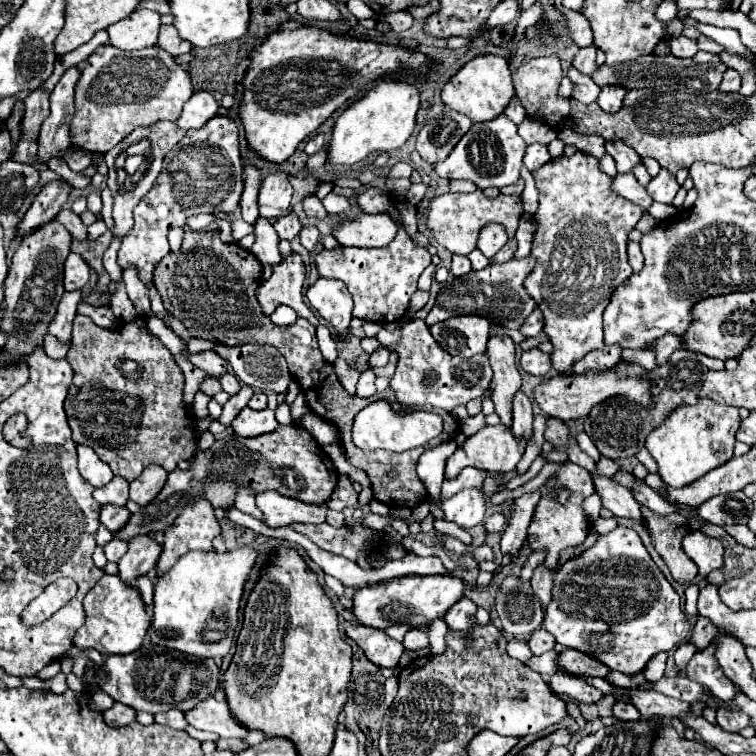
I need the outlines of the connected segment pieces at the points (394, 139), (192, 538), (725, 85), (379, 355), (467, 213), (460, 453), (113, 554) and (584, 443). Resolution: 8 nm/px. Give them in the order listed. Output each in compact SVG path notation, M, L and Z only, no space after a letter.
M402 81L378 83L364 99L350 105L334 123L332 137L326 147L326 165L354 167L356 163L366 161L370 155L390 153L402 147L414 131L418 105L420 105L420 97L416 87Z
M200 499L188 505L164 533L164 549L156 565L156 575L170 567L188 551L212 551L212 539L220 535L214 507Z
M726 69L724 79L720 83L720 91L732 91L732 93L736 93L738 87L740 87L740 73L734 71L734 69Z
M378 349L378 351L374 351L372 355L370 355L370 359L368 359L368 365L370 365L370 369L378 369L378 367L384 367L386 363L388 363L388 355L390 355L390 351L388 349Z
M474 191L474 193L446 193L444 195L436 195L430 205L428 205L428 217L426 217L426 229L430 231L430 235L440 243L446 245L448 251L456 253L456 255L468 255L474 247L476 247L476 237L478 231L494 221L494 223L502 223L508 231L508 235L512 237L516 233L518 227L518 219L522 215L522 201L518 195L508 197L508 195L500 195L496 199L488 199L482 195L482 191Z
M484 427L468 437L446 461L446 477L452 479L460 469L472 465L486 471L512 471L524 455L524 439L516 439L510 427Z
M116 537L104 545L104 553L106 553L108 561L118 561L124 555L124 551L128 551L128 543L124 543L122 539L116 539Z
M580 431L580 433L576 435L576 441L578 441L578 447L580 447L588 457L592 457L596 463L600 461L600 457L602 457L600 451L594 447L594 443L590 441L590 437L588 437L584 431Z

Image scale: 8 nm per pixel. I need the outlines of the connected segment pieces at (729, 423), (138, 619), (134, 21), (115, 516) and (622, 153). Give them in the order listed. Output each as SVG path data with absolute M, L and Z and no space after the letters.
M700 399L698 405L678 407L660 427L646 437L646 449L658 463L658 473L666 485L678 489L704 477L708 471L724 465L734 457L736 431L740 429L738 407L718 405L710 399Z
M104 575L84 597L86 623L74 635L76 647L92 647L102 655L132 653L142 645L146 631L150 629L150 617L146 605L140 599L140 591L134 585L124 583L118 575Z
M136 9L132 15L108 27L110 45L122 51L134 51L156 45L158 33L160 33L160 15L158 11L148 9Z
M104 505L100 511L100 523L112 533L120 531L120 527L124 527L124 523L128 523L128 519L130 519L130 511L126 507Z
M616 139L616 141L608 141L608 143L606 143L606 151L608 151L608 155L614 157L620 173L624 173L624 171L632 173L634 167L640 165L640 155L636 155L636 151L632 151L632 147L624 145L624 143L618 141L618 139Z

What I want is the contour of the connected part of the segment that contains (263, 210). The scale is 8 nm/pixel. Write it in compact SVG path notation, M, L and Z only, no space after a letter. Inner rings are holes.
M272 171L262 181L260 187L260 195L258 195L260 215L266 219L274 219L288 213L290 199L292 199L290 175L286 171Z

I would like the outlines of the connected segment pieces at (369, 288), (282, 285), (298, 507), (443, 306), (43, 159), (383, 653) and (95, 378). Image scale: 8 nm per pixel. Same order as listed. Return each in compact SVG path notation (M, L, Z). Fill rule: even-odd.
M400 227L396 239L382 249L358 249L358 247L340 247L340 249L322 249L316 255L318 273L326 279L340 279L346 283L352 299L352 315L364 321L374 321L388 325L400 321L408 307L412 295L418 291L420 273L432 263L432 255L408 241L408 233Z
M290 253L280 263L272 265L272 277L262 281L256 297L260 299L262 311L270 315L278 305L292 307L300 317L306 317L312 325L318 325L316 315L302 301L302 285L306 277L306 267L300 253Z
M264 491L256 495L256 505L264 513L264 519L268 527L284 527L294 521L298 523L324 523L328 505L310 505L310 503L300 503L298 499L284 497L276 491Z
M526 257L520 261L512 259L502 265L488 265L482 271L470 271L468 275L464 275L460 279L452 279L452 281L444 283L436 297L436 305L432 307L432 311L426 317L426 323L434 325L434 323L446 321L450 317L458 317L458 315L482 315L490 321L492 319L500 321L508 329L520 329L524 325L526 317L536 307L534 299L522 287L522 281L532 271L532 265L534 265L532 257Z
M78 67L66 69L66 73L50 93L50 115L44 121L38 137L38 163L48 163L48 159L58 157L60 151L68 151L72 147L68 123L72 119L74 87L78 83L78 77Z
M348 621L346 635L354 639L364 651L364 655L378 667L396 667L404 653L404 647L398 641L390 639L380 629L372 629L372 627L364 627L360 623Z
M76 315L72 347L66 359L74 369L74 381L64 403L72 427L72 439L92 447L98 457L112 467L114 475L132 481L148 465L160 465L166 471L174 471L180 461L190 461L194 457L196 419L184 403L184 373L164 343L148 331L144 317L120 321L116 329L104 329L88 317ZM130 363L136 365L136 373L130 373Z

